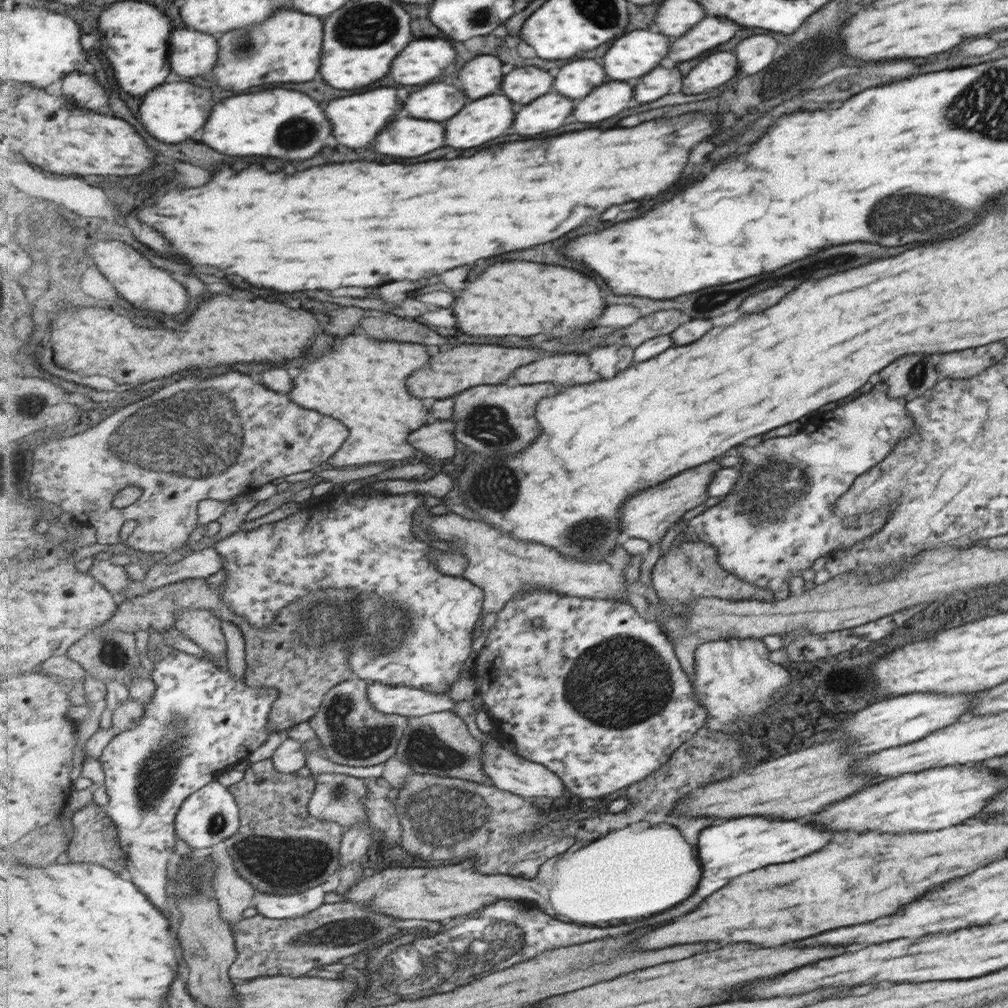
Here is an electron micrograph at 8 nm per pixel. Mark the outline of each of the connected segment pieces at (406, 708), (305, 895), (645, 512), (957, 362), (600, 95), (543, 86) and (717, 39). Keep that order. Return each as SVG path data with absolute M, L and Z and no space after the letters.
M369 682L368 686L369 700L373 703L373 706L384 712L385 714L401 714L407 717L425 716L431 713L440 713L445 711L453 711L464 718L464 721L471 728L471 735L479 741L485 741L488 737L477 728L477 722L475 722L475 702L454 701L449 694L440 694L437 692L429 692L428 690L416 689L415 687L403 686L403 685L384 685L383 683Z
M316 886L293 894L271 894L257 891L256 910L259 915L270 919L290 919L305 916L331 900L321 886Z
M715 460L715 462L707 462L703 466L685 470L683 474L679 474L679 478L671 478L671 482L667 482L667 484L663 482L663 486L653 486L651 490L637 494L635 498L631 498L631 502L627 502L625 508L622 508L621 523L619 524L621 524L624 540L626 538L644 538L650 542L650 549L645 554L643 564L641 564L639 583L646 587L653 587L652 572L656 562L660 559L661 550L659 548L661 548L661 540L663 540L665 532L687 510L691 510L707 500L707 485L711 482L711 477L720 469L719 462Z
M991 342L991 346L979 346L979 348L969 348L941 354L941 360L936 360L935 370L941 374L942 378L969 378L987 366L995 364L999 358L1003 358L1005 346L1001 342Z
M609 82L595 90L591 98L585 98L575 108L579 122L603 122L621 114L635 98L635 88L627 82Z
M527 66L507 74L507 82L503 82L503 90L513 102L531 104L533 100L549 94L553 82L555 78L549 72L537 66Z
M703 18L691 34L683 34L683 38L675 40L675 50L671 50L673 62L691 60L735 36L739 30L737 24L729 22L727 18Z

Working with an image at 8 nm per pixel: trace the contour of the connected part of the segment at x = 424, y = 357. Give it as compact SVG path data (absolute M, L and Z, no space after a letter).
M347 336L339 338L331 350L323 356L317 356L301 366L301 374L295 378L293 390L289 392L293 401L309 410L338 418L350 427L350 437L342 448L329 461L335 468L357 468L368 464L379 464L391 461L396 464L413 462L421 458L417 449L408 442L411 433L429 424L434 419L429 414L430 402L409 394L407 379L416 370L421 370L431 360L427 346L410 342L388 341L367 338L367 336Z

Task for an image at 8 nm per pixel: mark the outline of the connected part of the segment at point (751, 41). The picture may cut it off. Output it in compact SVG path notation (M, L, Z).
M755 34L737 44L735 56L739 62L739 72L745 74L755 74L763 70L771 60L773 60L773 50L775 50L775 40L771 36Z

